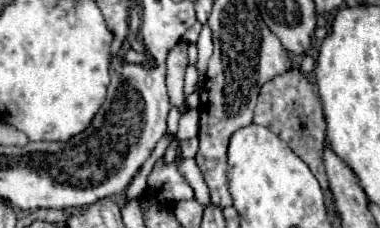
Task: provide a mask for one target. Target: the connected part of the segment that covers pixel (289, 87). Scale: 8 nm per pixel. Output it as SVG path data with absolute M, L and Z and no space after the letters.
M297 68L275 76L261 86L259 100L255 106L255 124L261 124L275 132L287 146L309 166L313 176L319 180L323 190L329 190L327 174L323 168L323 140L325 140L325 114L317 88Z

